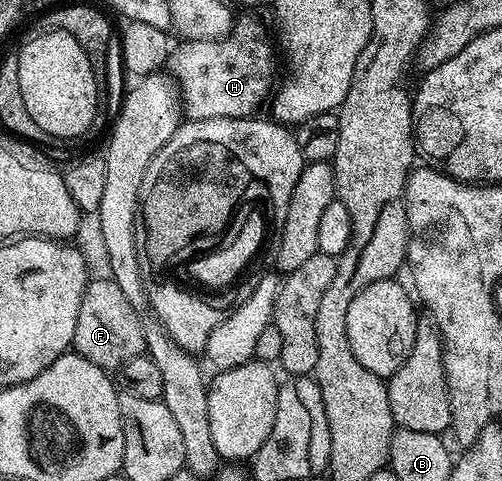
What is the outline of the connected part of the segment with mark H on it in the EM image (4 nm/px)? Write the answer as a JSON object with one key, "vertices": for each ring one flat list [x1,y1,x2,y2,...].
{"vertices":[[242,17,239,21,237,18,230,32,214,41,183,40,178,44,173,46,168,70,180,98,181,112,189,120,253,118,265,101,267,104,276,85,274,49,260,18]]}

